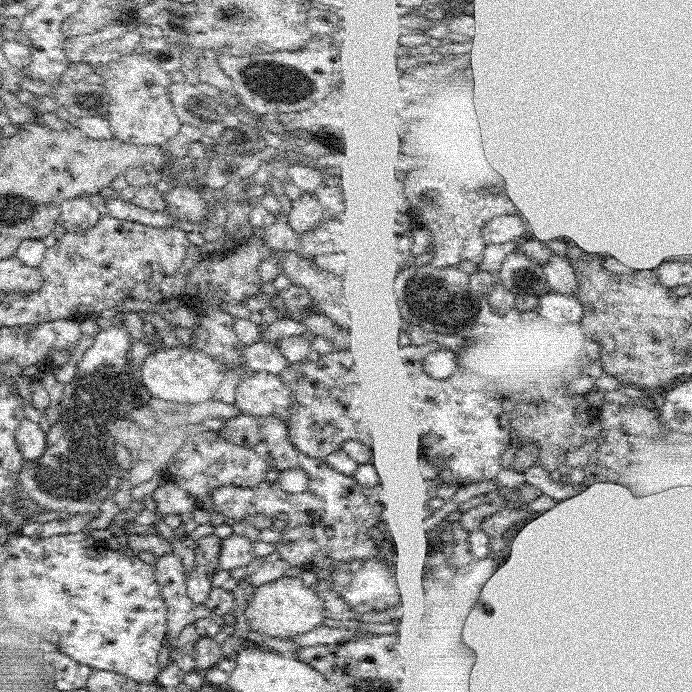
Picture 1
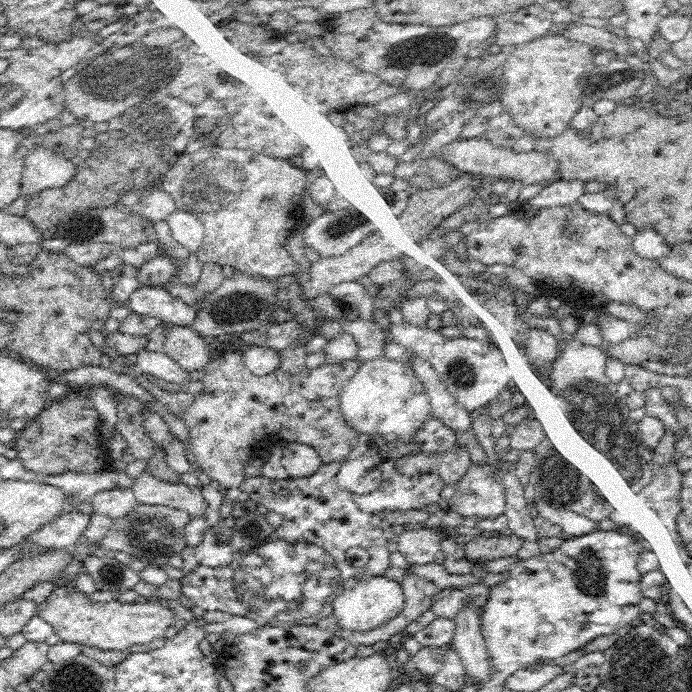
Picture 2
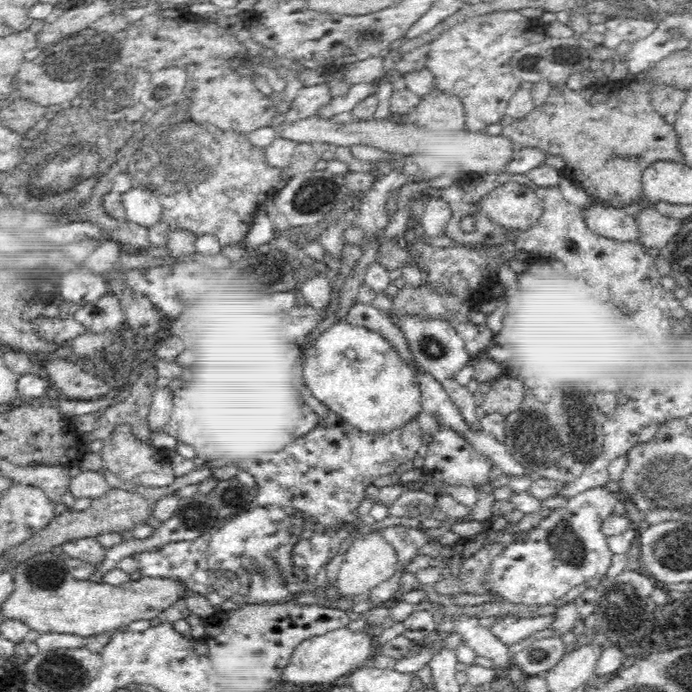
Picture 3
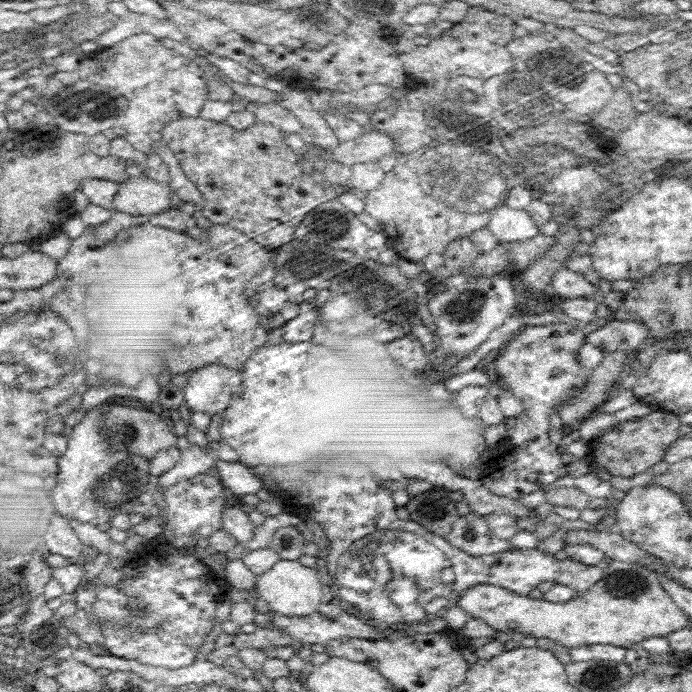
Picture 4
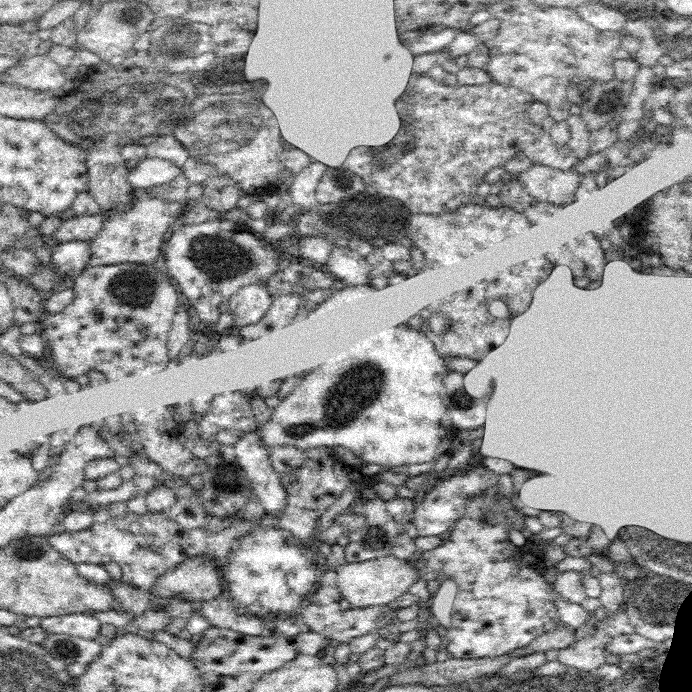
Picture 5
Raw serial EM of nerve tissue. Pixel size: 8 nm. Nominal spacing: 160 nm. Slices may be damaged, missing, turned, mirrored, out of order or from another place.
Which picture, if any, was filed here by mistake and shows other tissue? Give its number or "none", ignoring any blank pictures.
none

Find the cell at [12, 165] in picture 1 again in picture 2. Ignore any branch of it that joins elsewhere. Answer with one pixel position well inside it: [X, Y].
[663, 169]

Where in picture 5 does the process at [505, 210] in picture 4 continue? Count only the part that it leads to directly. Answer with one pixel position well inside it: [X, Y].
[151, 173]

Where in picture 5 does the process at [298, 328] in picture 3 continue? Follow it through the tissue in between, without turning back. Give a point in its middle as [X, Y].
[282, 312]

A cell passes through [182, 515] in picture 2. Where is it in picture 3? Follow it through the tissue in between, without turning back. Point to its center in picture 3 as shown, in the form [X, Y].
[119, 510]

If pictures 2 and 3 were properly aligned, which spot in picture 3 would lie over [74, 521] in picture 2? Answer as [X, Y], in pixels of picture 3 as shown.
[51, 506]

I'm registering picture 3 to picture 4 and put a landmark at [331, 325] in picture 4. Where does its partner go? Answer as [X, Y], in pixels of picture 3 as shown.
[319, 301]

